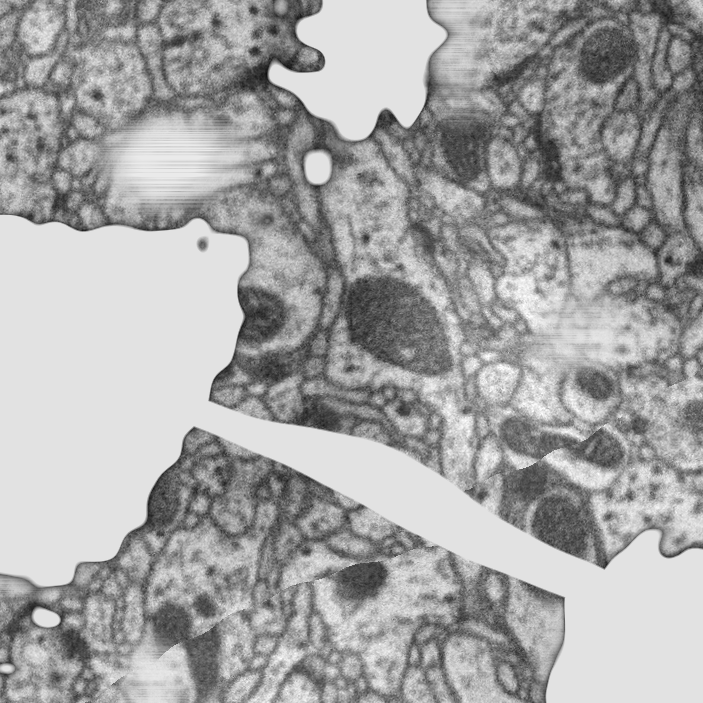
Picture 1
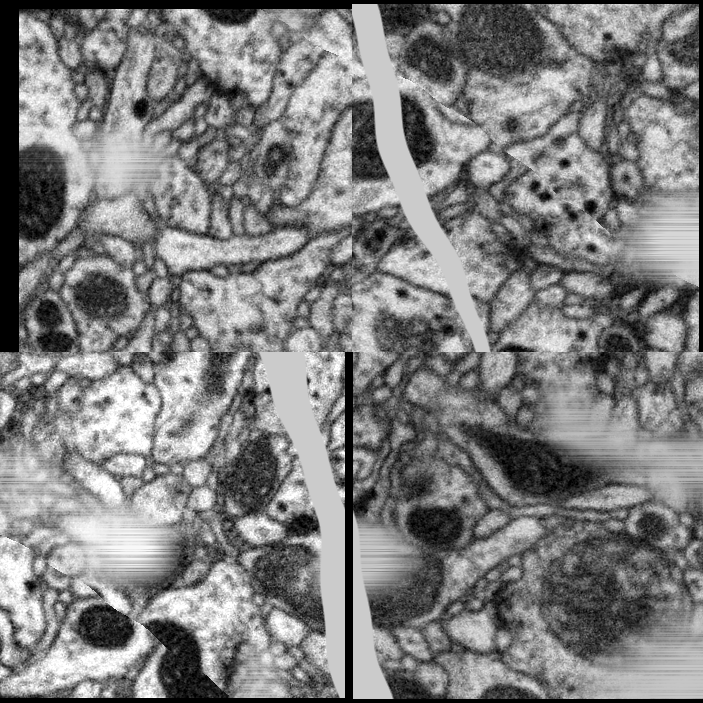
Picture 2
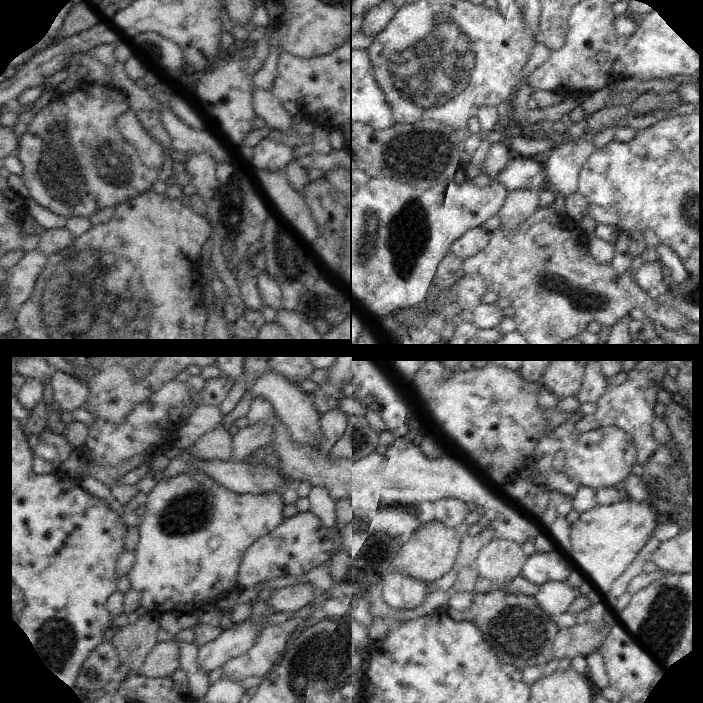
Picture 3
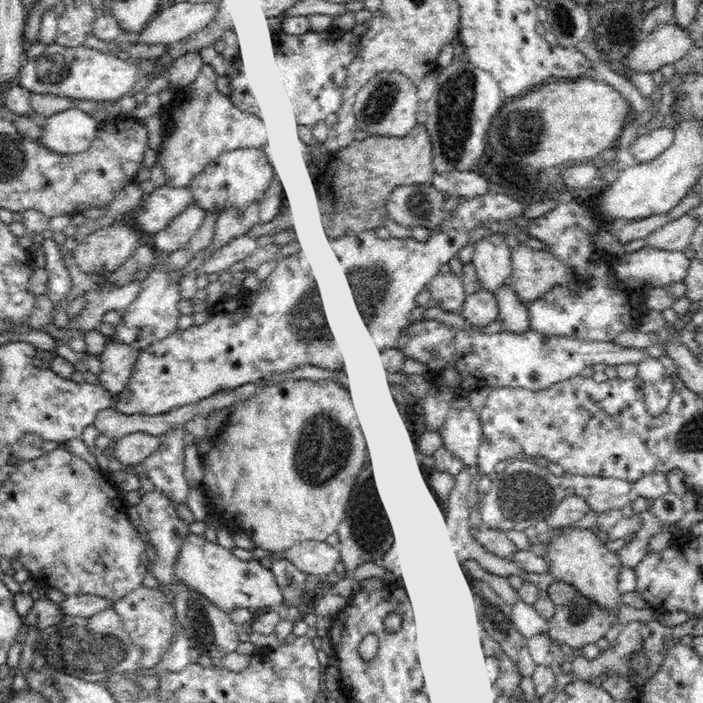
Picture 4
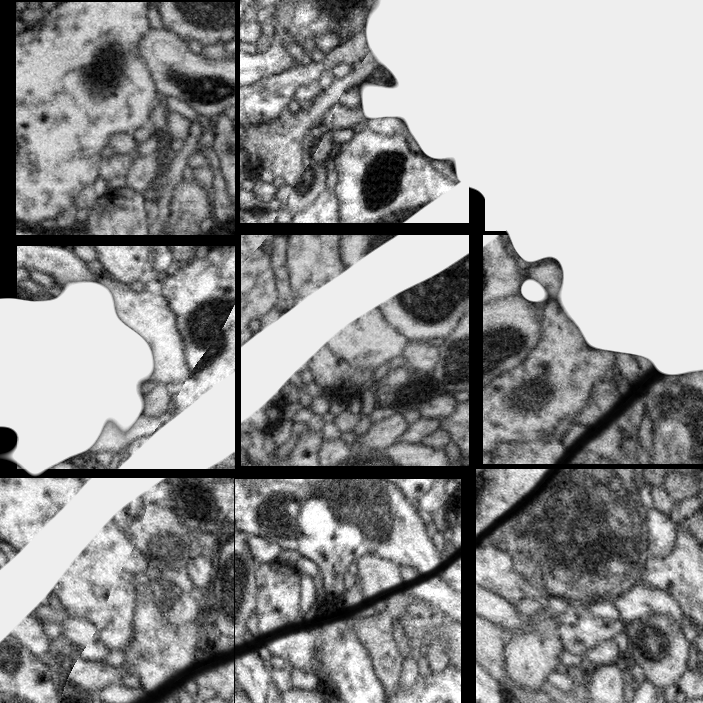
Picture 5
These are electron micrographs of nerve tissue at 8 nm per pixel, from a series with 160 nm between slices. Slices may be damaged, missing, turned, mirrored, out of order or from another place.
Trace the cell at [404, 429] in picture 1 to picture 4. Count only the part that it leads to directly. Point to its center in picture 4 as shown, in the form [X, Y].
[446, 289]

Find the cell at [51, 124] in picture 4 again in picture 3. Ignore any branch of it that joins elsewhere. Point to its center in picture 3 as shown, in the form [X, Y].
[602, 457]

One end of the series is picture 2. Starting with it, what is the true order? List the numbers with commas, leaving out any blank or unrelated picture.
2, 5, 3, 1, 4

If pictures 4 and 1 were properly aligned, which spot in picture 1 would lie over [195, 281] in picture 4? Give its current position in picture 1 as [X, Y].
[446, 216]

